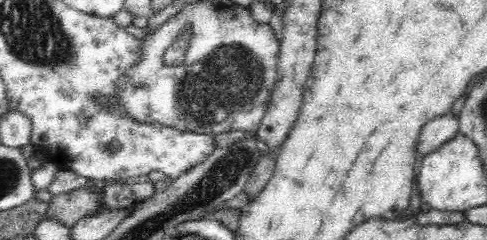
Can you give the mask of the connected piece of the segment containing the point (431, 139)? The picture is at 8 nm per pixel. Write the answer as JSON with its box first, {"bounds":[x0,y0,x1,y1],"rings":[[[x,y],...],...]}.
{"bounds":[415,111,459,165],"rings":[[[451,111],[443,116],[435,117],[427,126],[423,126],[419,134],[419,144],[415,148],[418,165],[424,156],[438,149],[447,140],[451,140],[459,130],[458,117],[453,117]]]}

